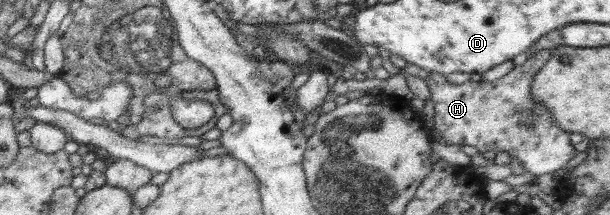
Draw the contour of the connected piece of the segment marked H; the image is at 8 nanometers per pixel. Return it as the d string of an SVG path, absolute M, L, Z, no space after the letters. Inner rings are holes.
M544 49L528 56L522 65L514 65L505 76L495 81L489 82L481 79L477 82L469 80L463 84L453 84L449 82L445 75L436 72L425 71L414 64L406 63L402 72L398 73L396 80L404 80L404 76L416 75L426 81L433 96L430 99L434 102L434 128L441 136L441 141L448 144L461 146L463 149L478 153L488 152L508 152L512 158L520 160L524 169L536 178L544 174L554 174L554 171L561 170L566 163L570 162L577 151L570 144L570 133L554 123L554 117L550 115L548 107L536 99L532 99L532 80L538 74L538 70L550 60L554 49Z

